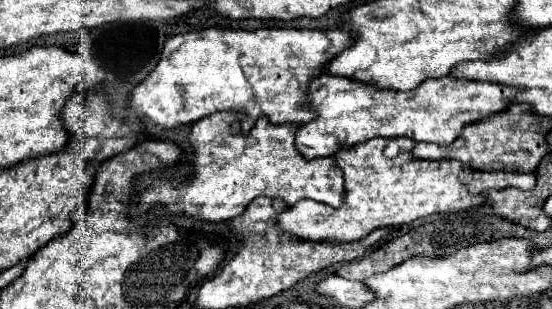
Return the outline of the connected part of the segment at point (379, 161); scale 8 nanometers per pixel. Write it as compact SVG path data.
M407 138L395 140L399 144L397 158L385 158L385 144L389 140L367 140L355 148L341 148L333 154L335 166L341 168L345 178L345 198L341 208L331 208L327 204L301 200L299 204L287 208L279 214L277 224L289 236L311 240L311 242L353 242L369 232L383 226L403 226L417 218L431 216L437 212L459 212L483 196L485 190L521 188L531 190L535 186L535 174L519 172L491 172L481 174L471 170L457 160L417 160L411 156L415 142Z

